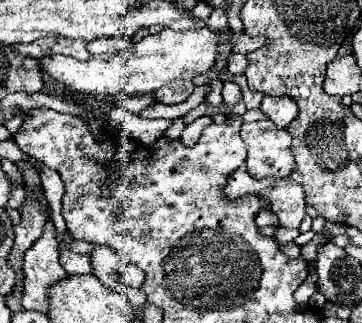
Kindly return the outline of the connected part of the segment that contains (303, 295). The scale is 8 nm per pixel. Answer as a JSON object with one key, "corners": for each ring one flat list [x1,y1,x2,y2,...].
{"corners":[[315,268,294,293,294,299,298,304,307,303,310,297,317,291,317,280,318,276]]}

